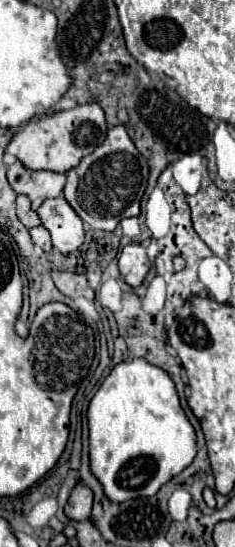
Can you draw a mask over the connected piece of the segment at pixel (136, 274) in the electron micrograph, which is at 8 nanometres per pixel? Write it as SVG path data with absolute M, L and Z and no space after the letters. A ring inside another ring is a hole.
M128 244L122 248L118 256L118 268L126 284L132 288L138 288L146 274L150 272L150 260L146 254L146 248L142 244Z

